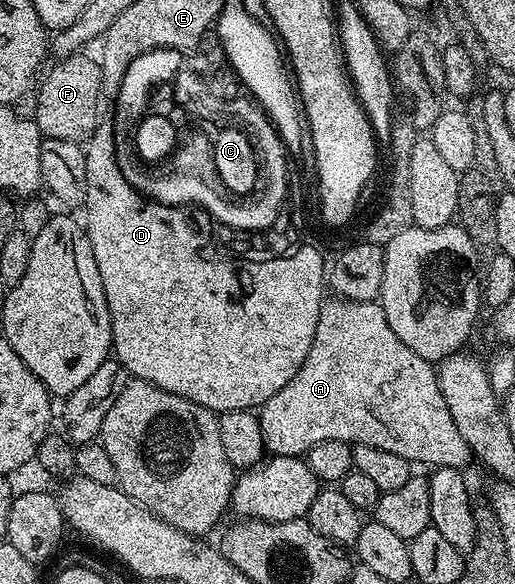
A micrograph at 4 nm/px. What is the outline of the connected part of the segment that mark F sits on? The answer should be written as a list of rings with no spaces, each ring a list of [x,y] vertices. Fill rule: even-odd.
[[[79,52],[71,58],[64,58],[53,63],[50,75],[41,79],[38,90],[38,103],[34,106],[32,117],[38,126],[38,131],[43,138],[52,140],[68,140],[81,143],[89,138],[97,124],[100,111],[98,101],[104,98],[102,93],[102,68],[97,61],[94,62],[86,55]]]

